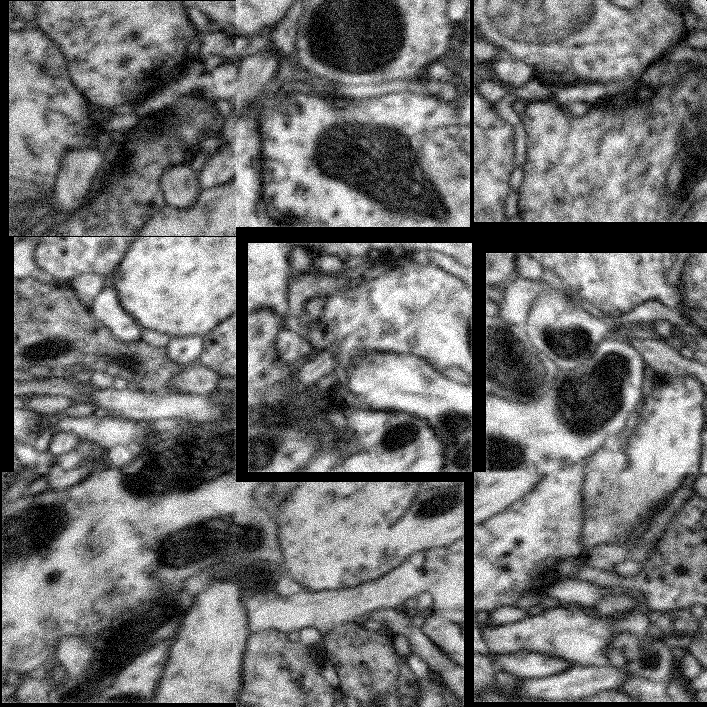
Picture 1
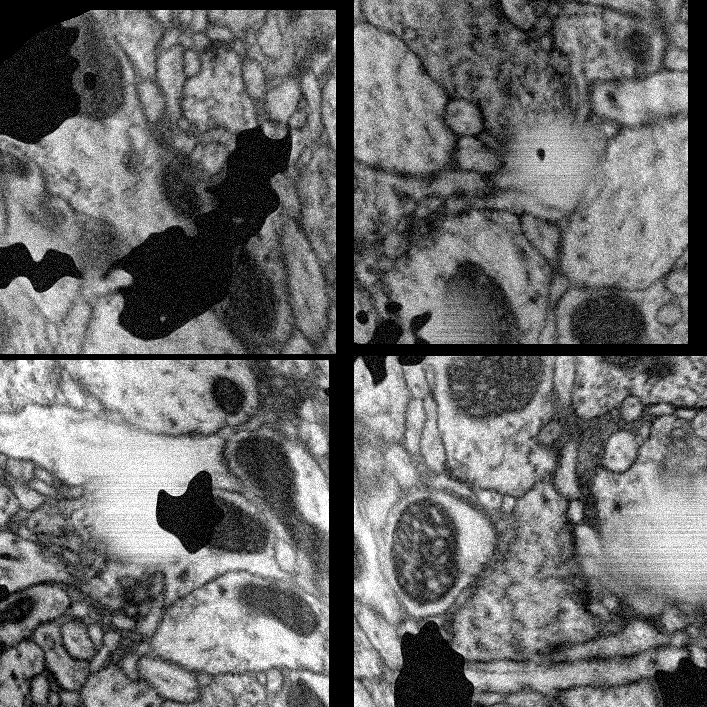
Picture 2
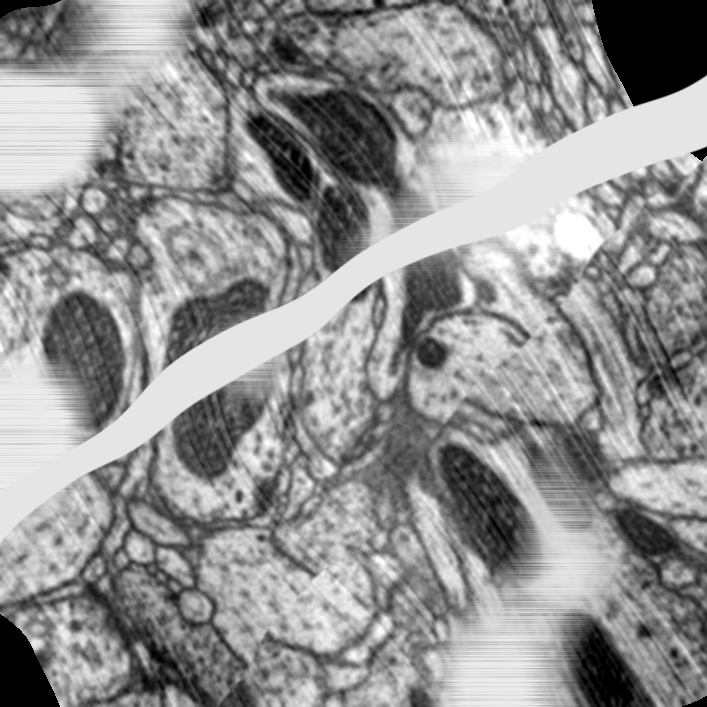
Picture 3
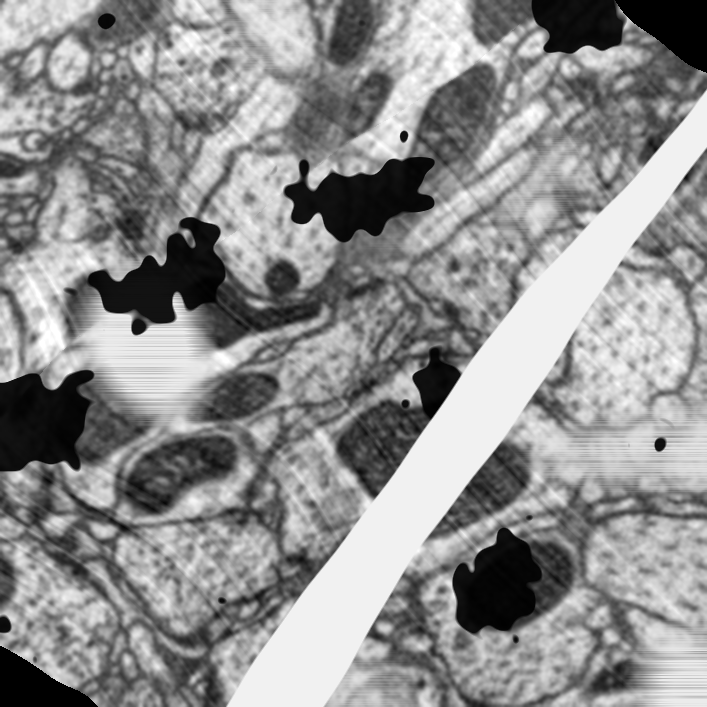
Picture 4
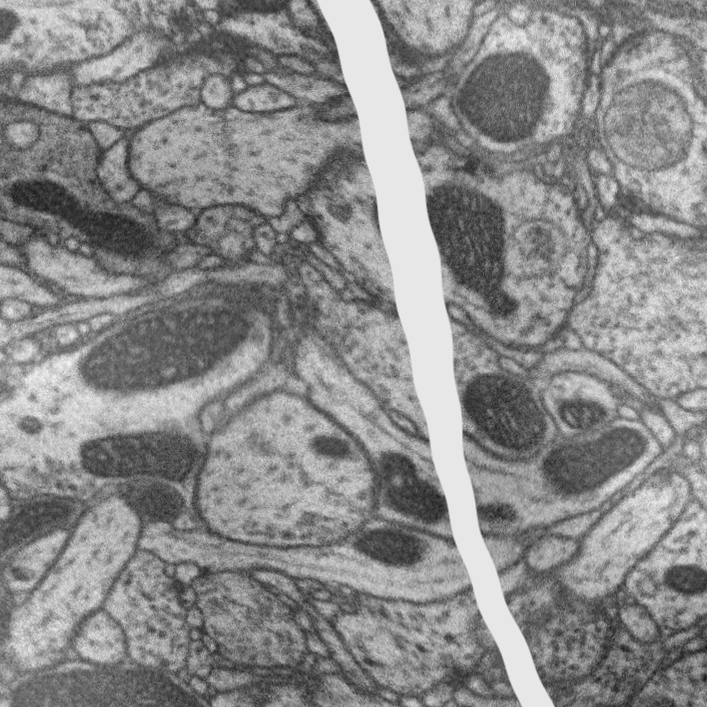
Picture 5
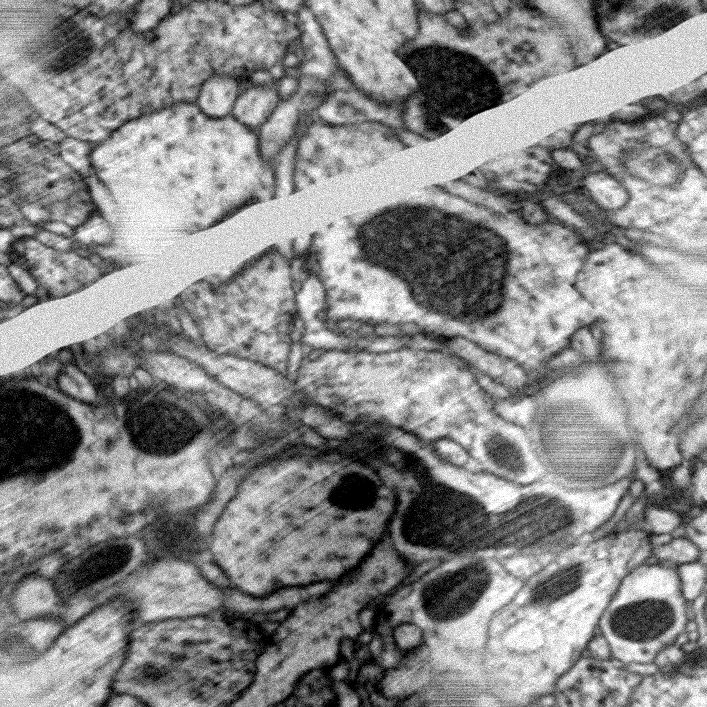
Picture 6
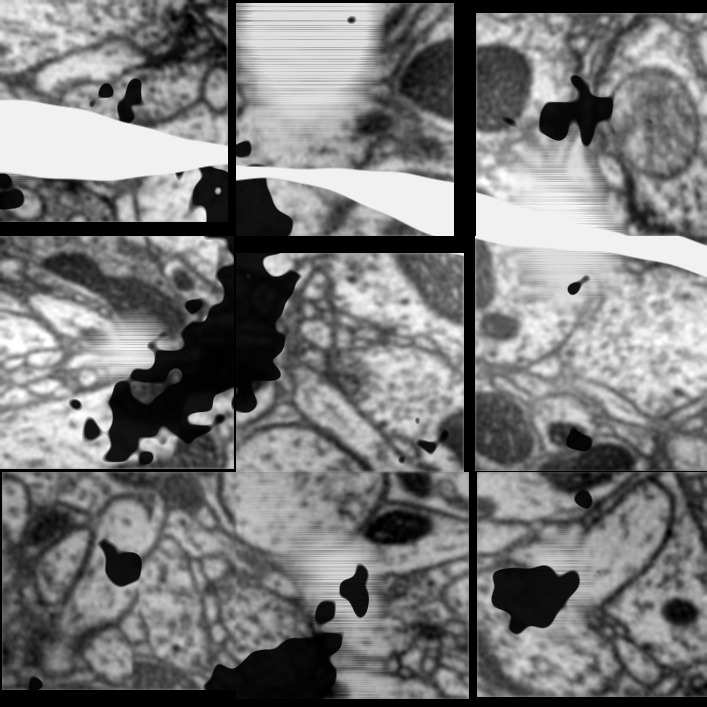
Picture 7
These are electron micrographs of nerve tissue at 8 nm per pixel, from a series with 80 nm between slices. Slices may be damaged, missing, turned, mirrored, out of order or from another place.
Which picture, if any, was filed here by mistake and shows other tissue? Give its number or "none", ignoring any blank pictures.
none

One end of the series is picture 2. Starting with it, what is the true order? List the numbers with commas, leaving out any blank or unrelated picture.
2, 6, 4, 3, 1, 5, 7

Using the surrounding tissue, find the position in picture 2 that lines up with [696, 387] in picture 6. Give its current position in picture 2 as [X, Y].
[516, 659]

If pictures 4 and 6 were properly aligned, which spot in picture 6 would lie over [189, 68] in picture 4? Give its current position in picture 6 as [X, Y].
[207, 680]

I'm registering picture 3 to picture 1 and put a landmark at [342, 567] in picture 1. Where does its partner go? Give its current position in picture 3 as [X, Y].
[560, 357]

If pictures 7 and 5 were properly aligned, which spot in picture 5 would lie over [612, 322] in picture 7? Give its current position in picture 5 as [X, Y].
[614, 293]

